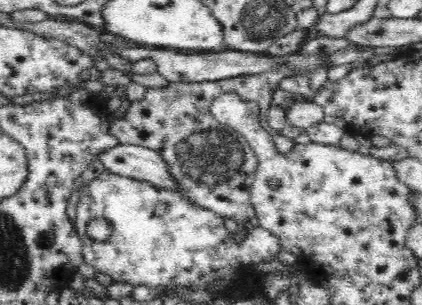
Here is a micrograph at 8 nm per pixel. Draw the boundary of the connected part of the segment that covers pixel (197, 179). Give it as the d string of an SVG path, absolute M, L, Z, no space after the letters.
M276 65L274 68L261 71L258 74L241 74L238 77L220 78L216 81L201 81L200 83L177 84L170 82L167 88L147 88L141 100L135 100L127 109L125 116L119 120L113 119L111 132L120 140L120 144L139 145L155 149L171 166L171 172L176 181L182 185L183 193L190 201L204 209L210 209L222 217L230 217L238 222L250 220L255 213L249 200L250 187L259 166L257 154L244 141L244 136L227 125L220 124L211 117L211 103L217 95L232 92L243 100L254 100L259 107L259 122L267 128L266 111L273 103L273 93L278 83L284 78L293 77L293 67Z

